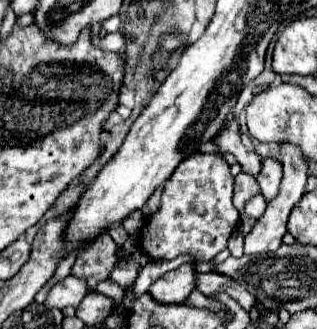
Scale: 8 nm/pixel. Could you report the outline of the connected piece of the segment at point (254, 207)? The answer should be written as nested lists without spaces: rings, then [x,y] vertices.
[[[256,195],[256,197],[252,197],[250,201],[246,201],[246,205],[244,205],[244,213],[246,213],[248,217],[254,217],[254,219],[258,219],[260,213],[264,213],[264,209],[266,209],[264,195]]]

